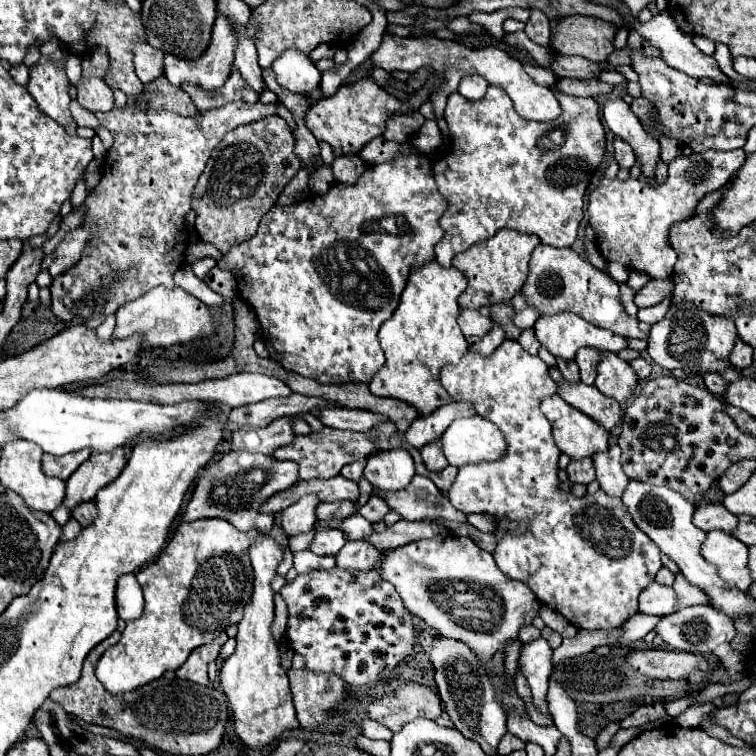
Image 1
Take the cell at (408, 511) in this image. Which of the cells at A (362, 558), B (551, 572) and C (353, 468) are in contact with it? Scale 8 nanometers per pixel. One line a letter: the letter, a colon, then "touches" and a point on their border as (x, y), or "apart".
A: apart
B: touches (455, 506)
C: apart

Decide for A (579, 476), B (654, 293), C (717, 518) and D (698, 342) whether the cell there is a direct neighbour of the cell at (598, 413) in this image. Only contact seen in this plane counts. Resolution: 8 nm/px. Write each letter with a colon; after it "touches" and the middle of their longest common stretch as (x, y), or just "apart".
A: apart
B: apart
C: apart
D: apart

